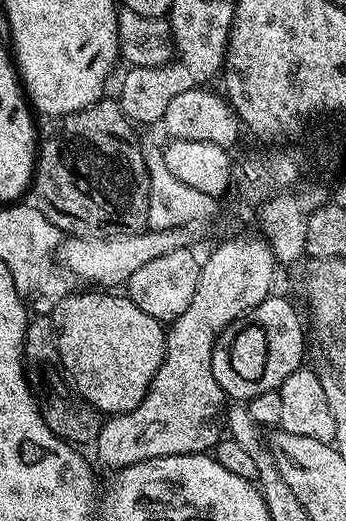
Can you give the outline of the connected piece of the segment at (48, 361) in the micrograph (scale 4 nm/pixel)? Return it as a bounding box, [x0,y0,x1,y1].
[23,314,103,446]

